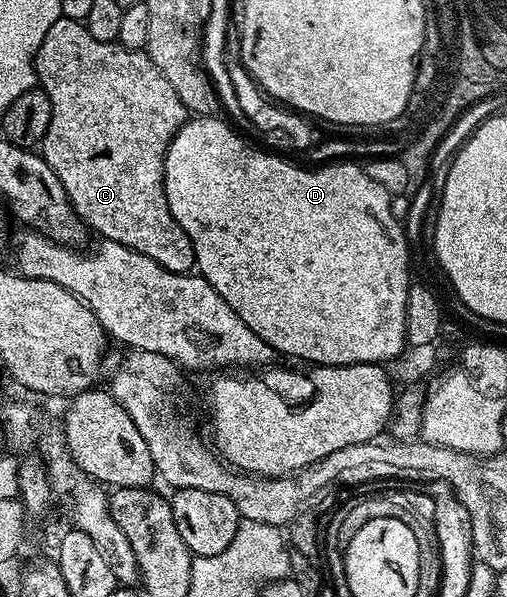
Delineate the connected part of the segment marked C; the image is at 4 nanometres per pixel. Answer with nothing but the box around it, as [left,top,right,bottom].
[35,16,195,272]

